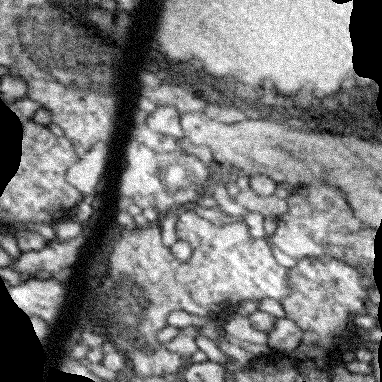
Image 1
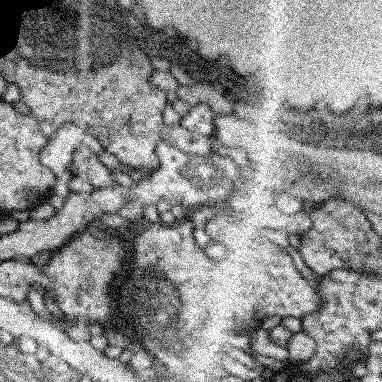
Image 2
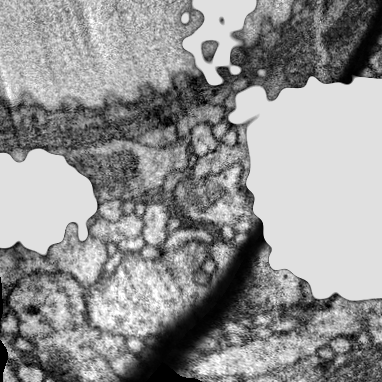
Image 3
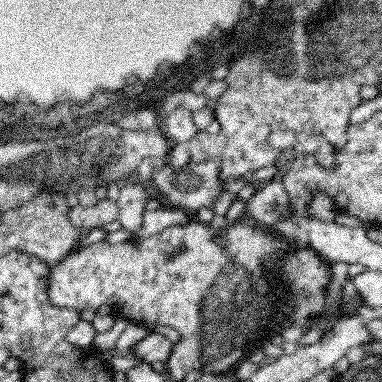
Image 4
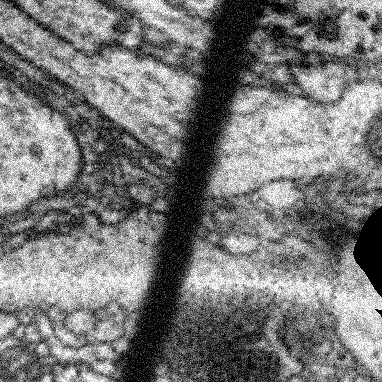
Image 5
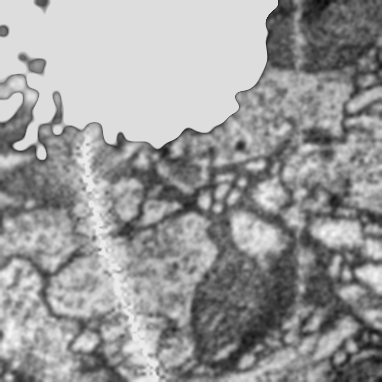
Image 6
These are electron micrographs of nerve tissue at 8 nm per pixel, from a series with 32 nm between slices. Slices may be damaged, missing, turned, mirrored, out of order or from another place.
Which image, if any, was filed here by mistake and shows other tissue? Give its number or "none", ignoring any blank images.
5

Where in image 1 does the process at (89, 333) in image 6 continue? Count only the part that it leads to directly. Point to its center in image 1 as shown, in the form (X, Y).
(282, 339)

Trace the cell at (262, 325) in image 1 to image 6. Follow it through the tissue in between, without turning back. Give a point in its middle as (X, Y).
(111, 331)

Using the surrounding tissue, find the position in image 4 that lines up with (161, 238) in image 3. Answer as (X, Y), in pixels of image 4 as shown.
(136, 222)

